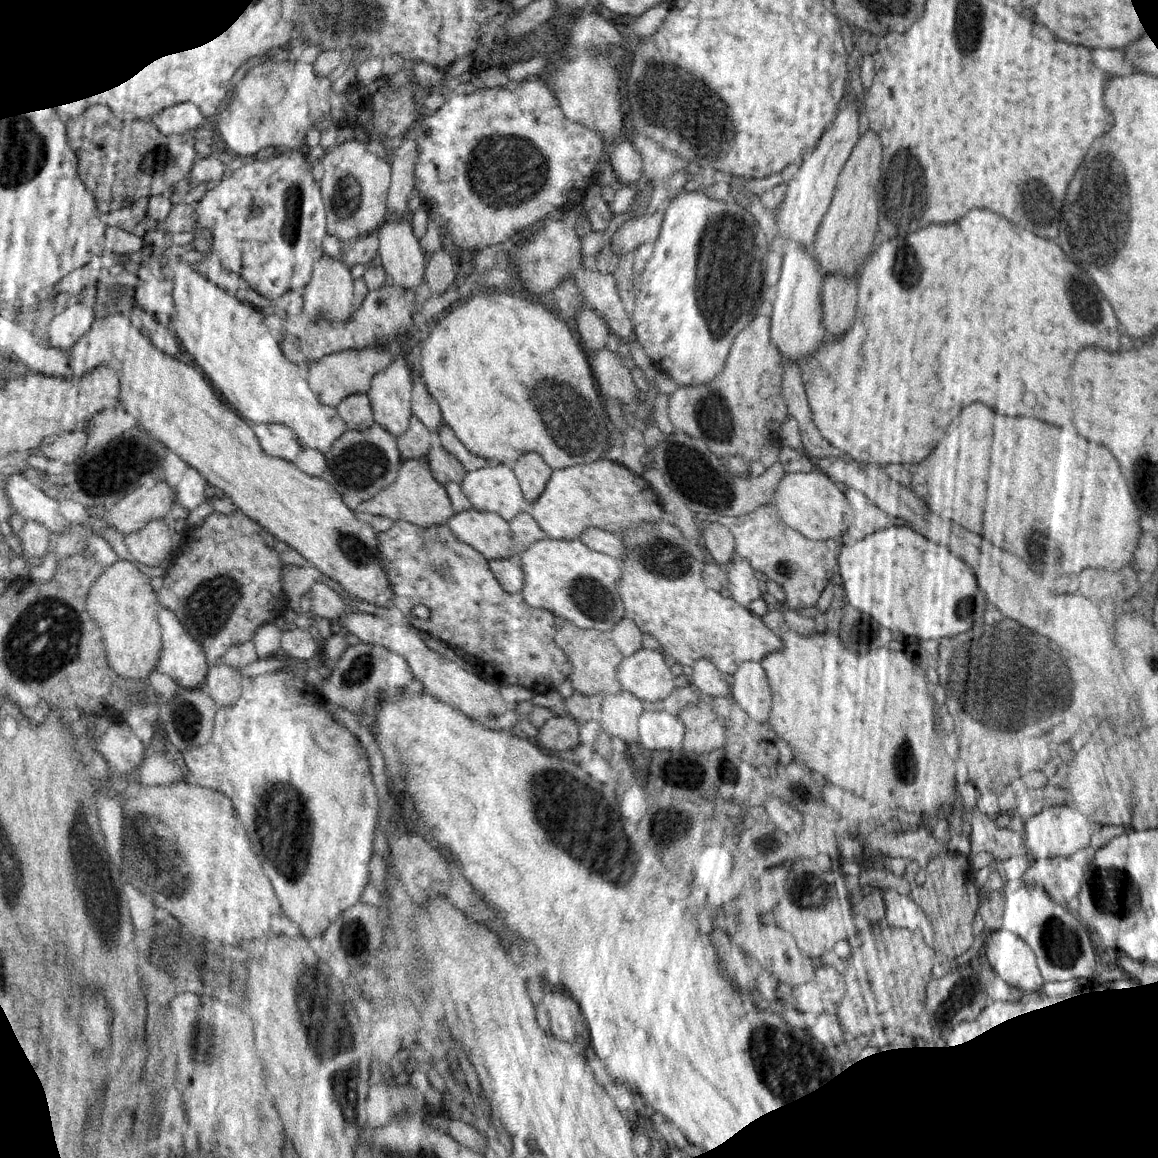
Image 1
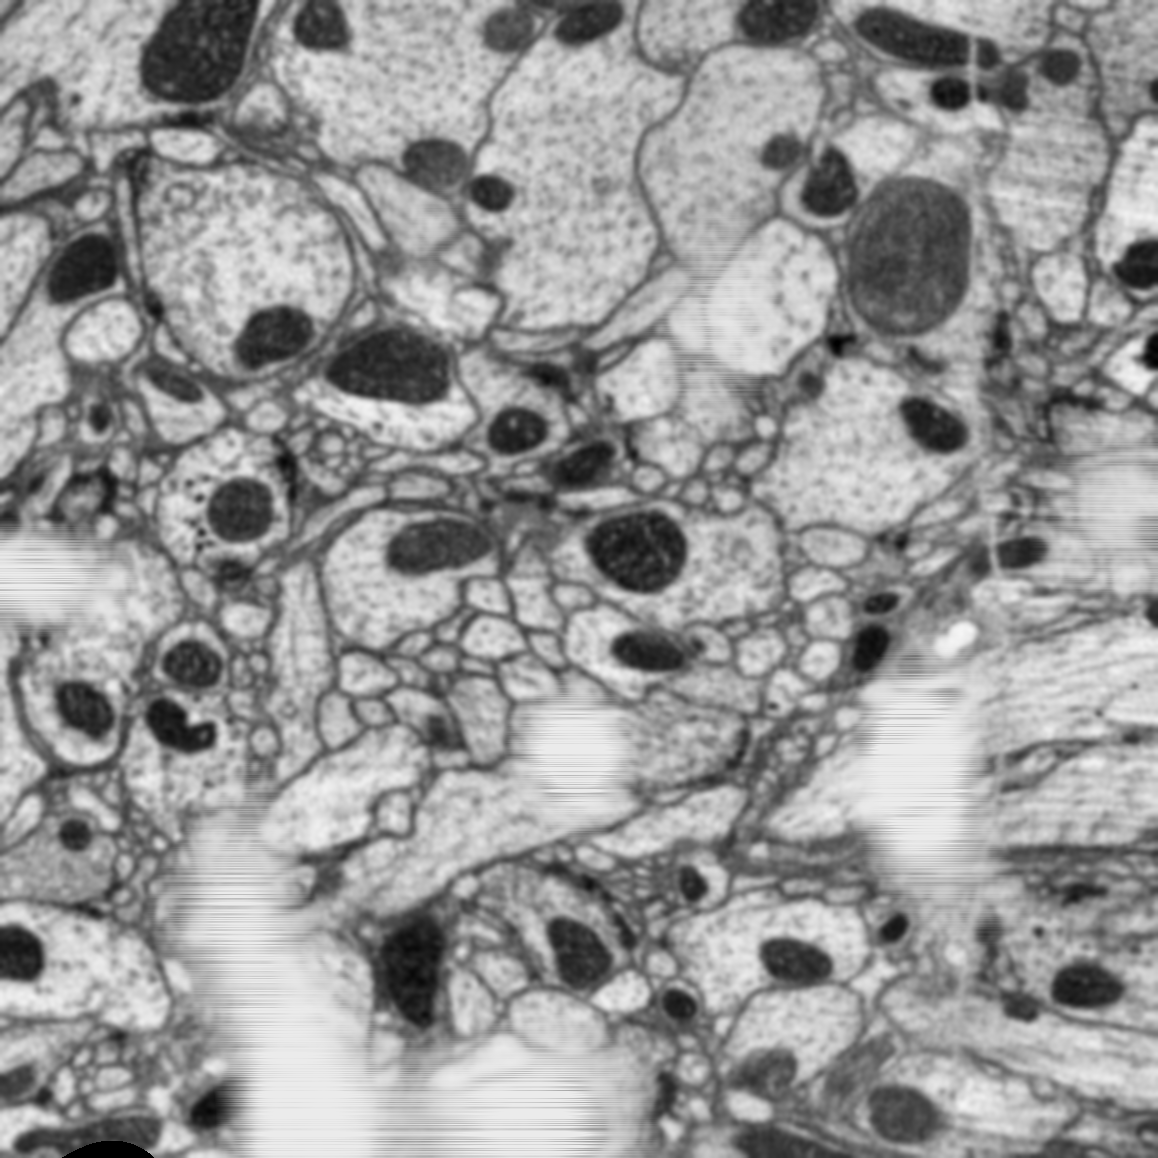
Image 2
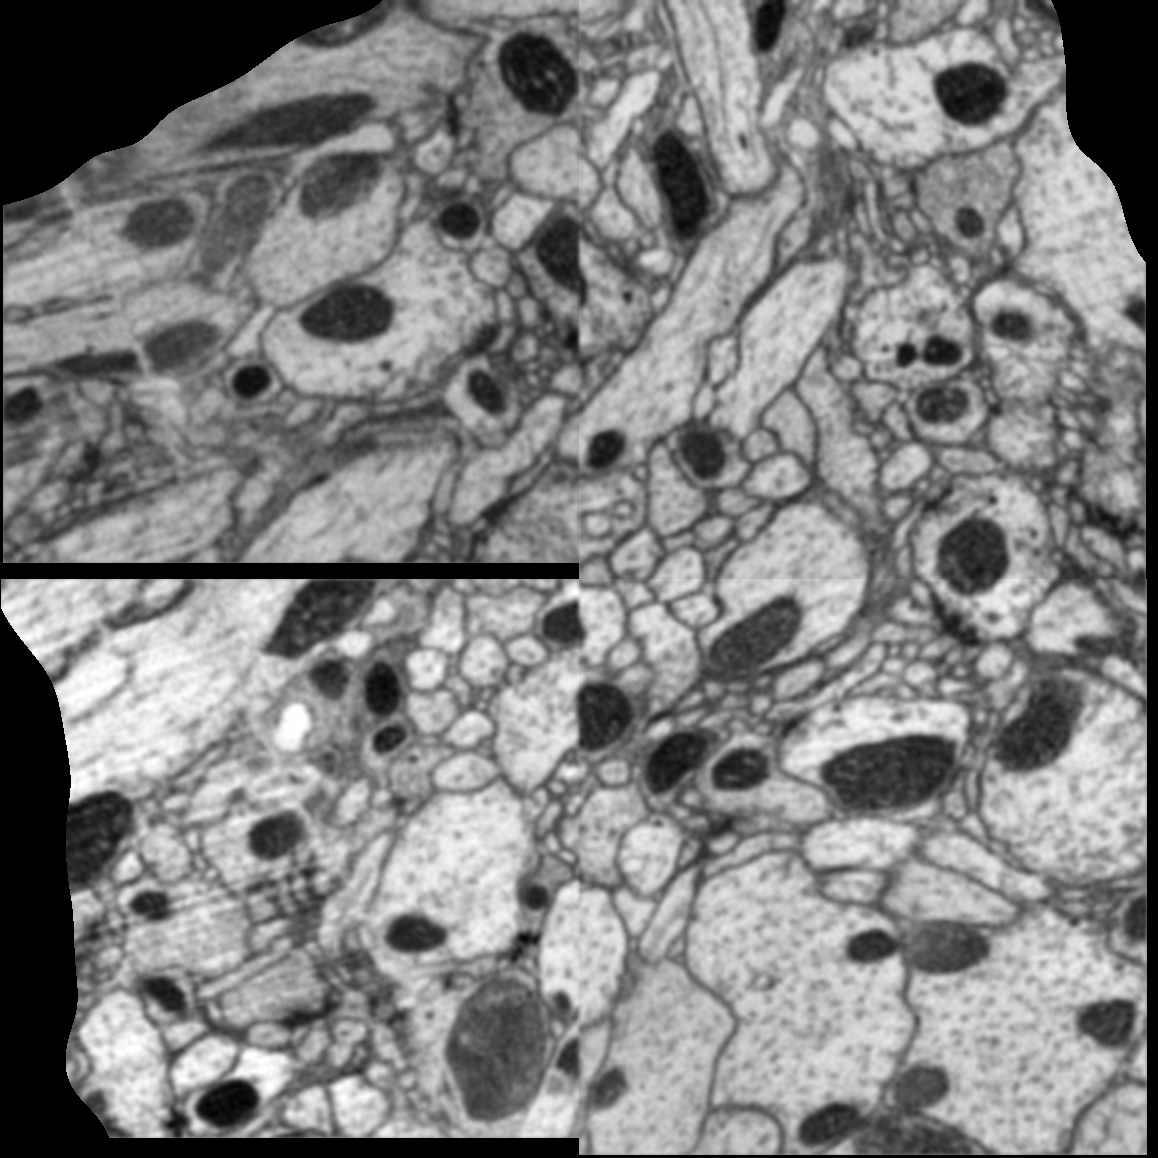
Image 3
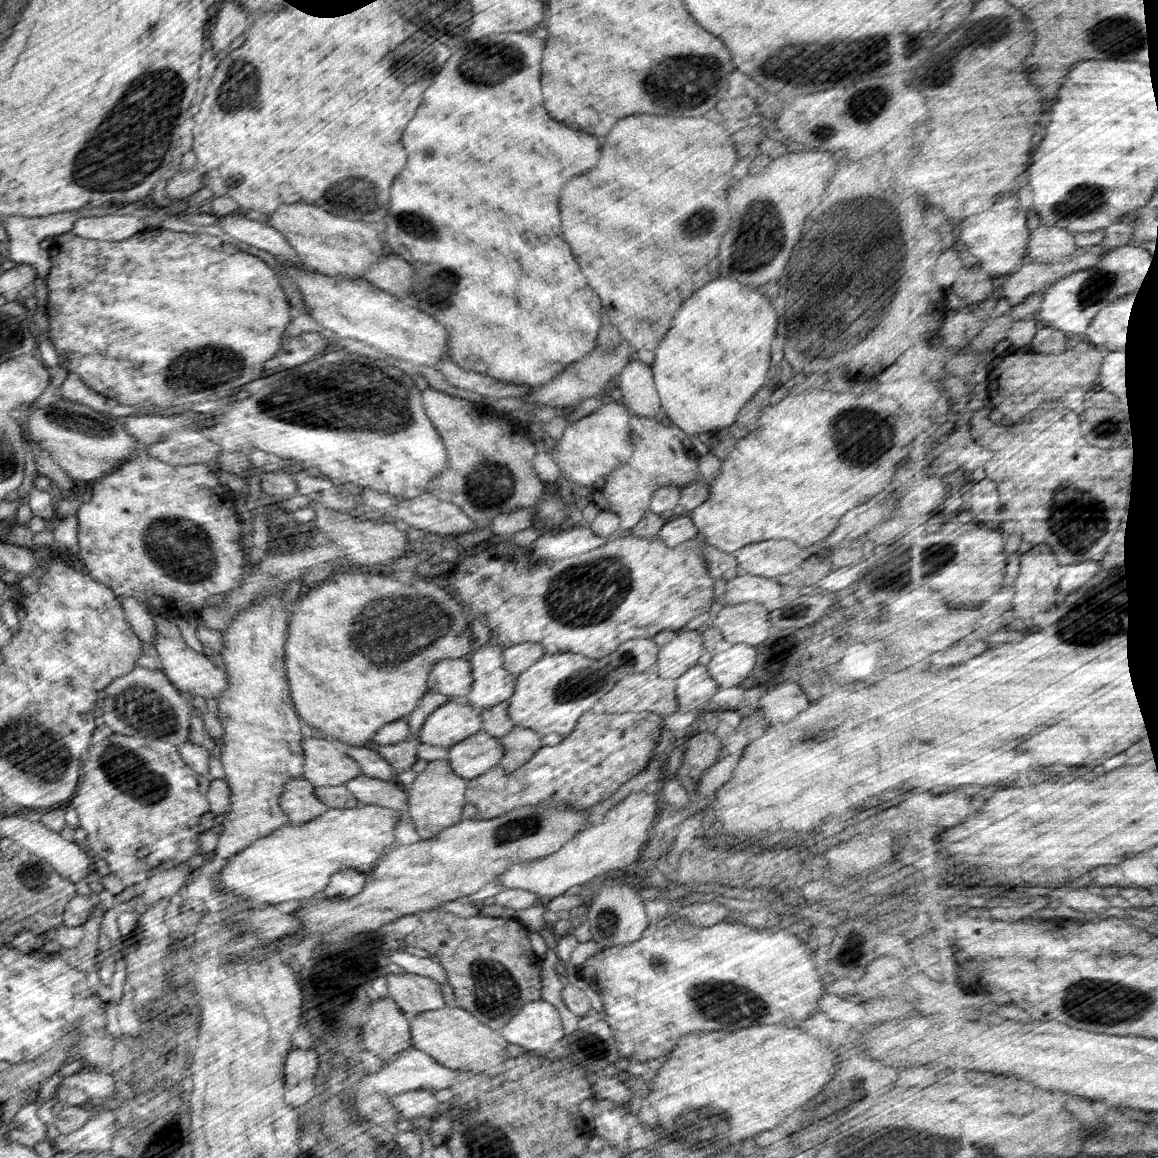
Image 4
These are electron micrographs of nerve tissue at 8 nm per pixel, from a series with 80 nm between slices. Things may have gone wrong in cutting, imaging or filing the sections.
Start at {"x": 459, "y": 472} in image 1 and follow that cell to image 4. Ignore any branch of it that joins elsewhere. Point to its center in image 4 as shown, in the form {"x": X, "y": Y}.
{"x": 401, "y": 757}

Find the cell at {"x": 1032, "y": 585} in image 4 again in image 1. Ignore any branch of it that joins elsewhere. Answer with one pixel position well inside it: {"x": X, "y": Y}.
{"x": 824, "y": 995}

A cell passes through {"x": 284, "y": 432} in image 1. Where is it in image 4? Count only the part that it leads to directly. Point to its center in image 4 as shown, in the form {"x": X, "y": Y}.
{"x": 346, "y": 884}

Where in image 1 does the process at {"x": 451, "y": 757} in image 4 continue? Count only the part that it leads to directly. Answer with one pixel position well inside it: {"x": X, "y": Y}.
{"x": 485, "y": 531}

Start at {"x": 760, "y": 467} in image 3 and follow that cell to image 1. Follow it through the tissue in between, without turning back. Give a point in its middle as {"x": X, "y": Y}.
{"x": 390, "y": 394}

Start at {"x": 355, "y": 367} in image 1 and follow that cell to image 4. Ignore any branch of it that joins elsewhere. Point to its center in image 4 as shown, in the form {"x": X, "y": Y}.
{"x": 299, "y": 804}

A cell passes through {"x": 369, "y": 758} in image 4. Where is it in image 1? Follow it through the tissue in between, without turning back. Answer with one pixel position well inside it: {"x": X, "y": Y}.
{"x": 414, "y": 444}

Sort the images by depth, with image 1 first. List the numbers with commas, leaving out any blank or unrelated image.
1, 3, 2, 4

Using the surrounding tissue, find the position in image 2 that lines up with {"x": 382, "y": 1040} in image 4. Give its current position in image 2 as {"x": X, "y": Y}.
{"x": 470, "y": 1027}

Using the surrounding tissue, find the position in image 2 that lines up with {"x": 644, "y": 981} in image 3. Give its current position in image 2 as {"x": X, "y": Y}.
{"x": 713, "y": 239}

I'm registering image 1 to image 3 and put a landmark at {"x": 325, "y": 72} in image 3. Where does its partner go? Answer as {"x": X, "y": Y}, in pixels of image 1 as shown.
{"x": 51, "y": 883}

